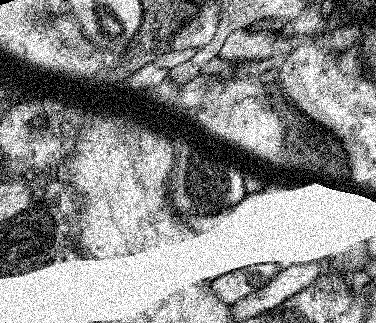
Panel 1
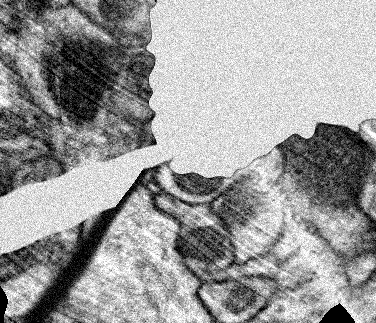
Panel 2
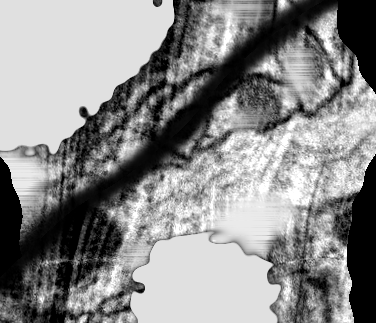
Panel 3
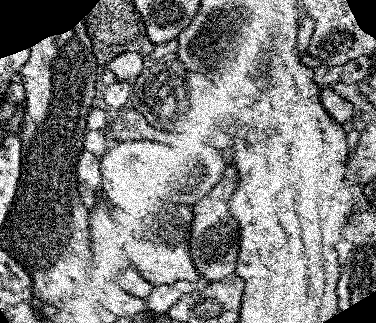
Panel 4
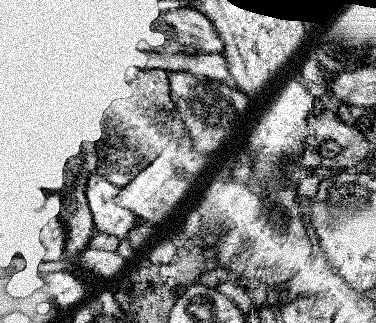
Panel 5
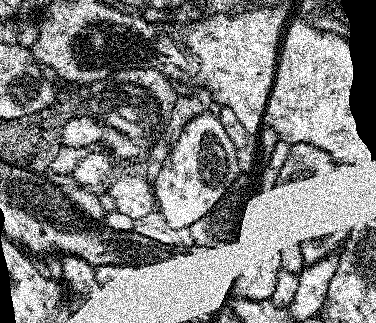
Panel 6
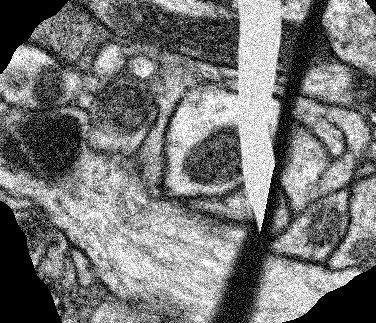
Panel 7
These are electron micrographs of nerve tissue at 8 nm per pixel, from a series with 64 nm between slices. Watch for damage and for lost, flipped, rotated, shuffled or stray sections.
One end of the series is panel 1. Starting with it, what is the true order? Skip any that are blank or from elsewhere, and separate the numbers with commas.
1, 5, 6, 2, 4, 7, 3

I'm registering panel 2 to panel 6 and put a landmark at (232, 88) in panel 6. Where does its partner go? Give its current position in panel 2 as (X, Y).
(135, 211)

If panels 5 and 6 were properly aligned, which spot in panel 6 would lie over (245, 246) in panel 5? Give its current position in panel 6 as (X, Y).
(84, 56)

